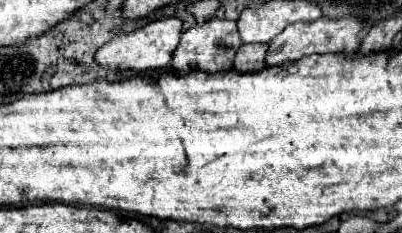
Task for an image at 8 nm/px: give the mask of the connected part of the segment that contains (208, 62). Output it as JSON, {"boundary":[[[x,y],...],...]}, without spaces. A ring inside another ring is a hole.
{"boundary":[[[211,19],[203,25],[193,25],[181,35],[179,47],[173,51],[171,67],[177,73],[193,73],[193,71],[205,71],[205,73],[217,73],[217,71],[229,71],[233,65],[233,57],[241,45],[241,39],[237,35],[237,23],[235,21],[223,21],[223,19]]]}

